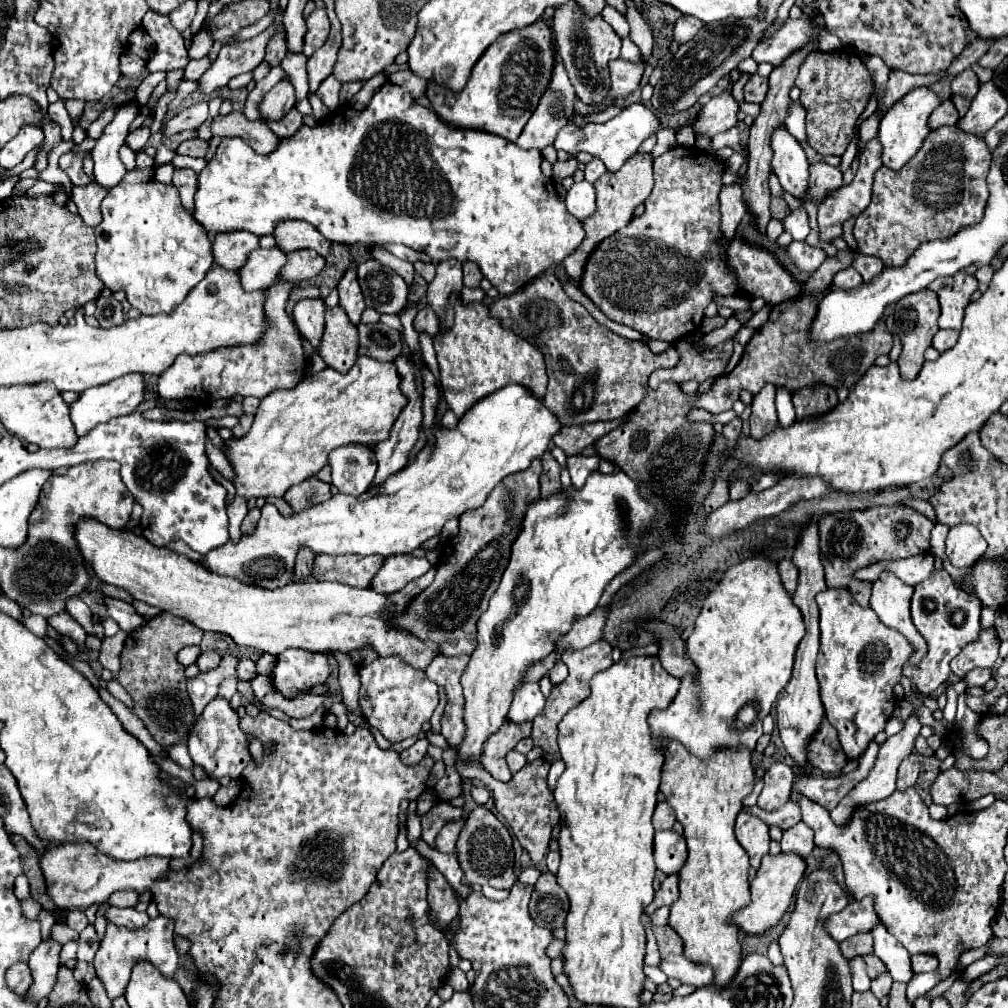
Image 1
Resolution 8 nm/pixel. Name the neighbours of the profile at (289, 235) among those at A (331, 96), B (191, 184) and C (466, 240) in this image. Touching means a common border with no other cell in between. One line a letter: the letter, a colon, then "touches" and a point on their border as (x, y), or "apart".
A: apart
B: apart
C: touches (306, 222)

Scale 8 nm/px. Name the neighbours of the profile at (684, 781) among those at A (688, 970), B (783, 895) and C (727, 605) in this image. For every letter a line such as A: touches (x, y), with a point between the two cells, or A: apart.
A: touches (702, 963)
B: touches (740, 909)
C: touches (712, 753)

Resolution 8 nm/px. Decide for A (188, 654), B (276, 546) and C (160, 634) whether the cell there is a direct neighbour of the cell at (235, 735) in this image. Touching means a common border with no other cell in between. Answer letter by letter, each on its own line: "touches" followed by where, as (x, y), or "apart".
A: apart
B: apart
C: touches (190, 731)

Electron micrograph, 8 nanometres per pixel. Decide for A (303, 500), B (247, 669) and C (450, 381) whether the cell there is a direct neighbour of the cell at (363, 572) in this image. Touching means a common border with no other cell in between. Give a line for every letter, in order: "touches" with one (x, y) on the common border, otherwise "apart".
A: apart
B: apart
C: apart

